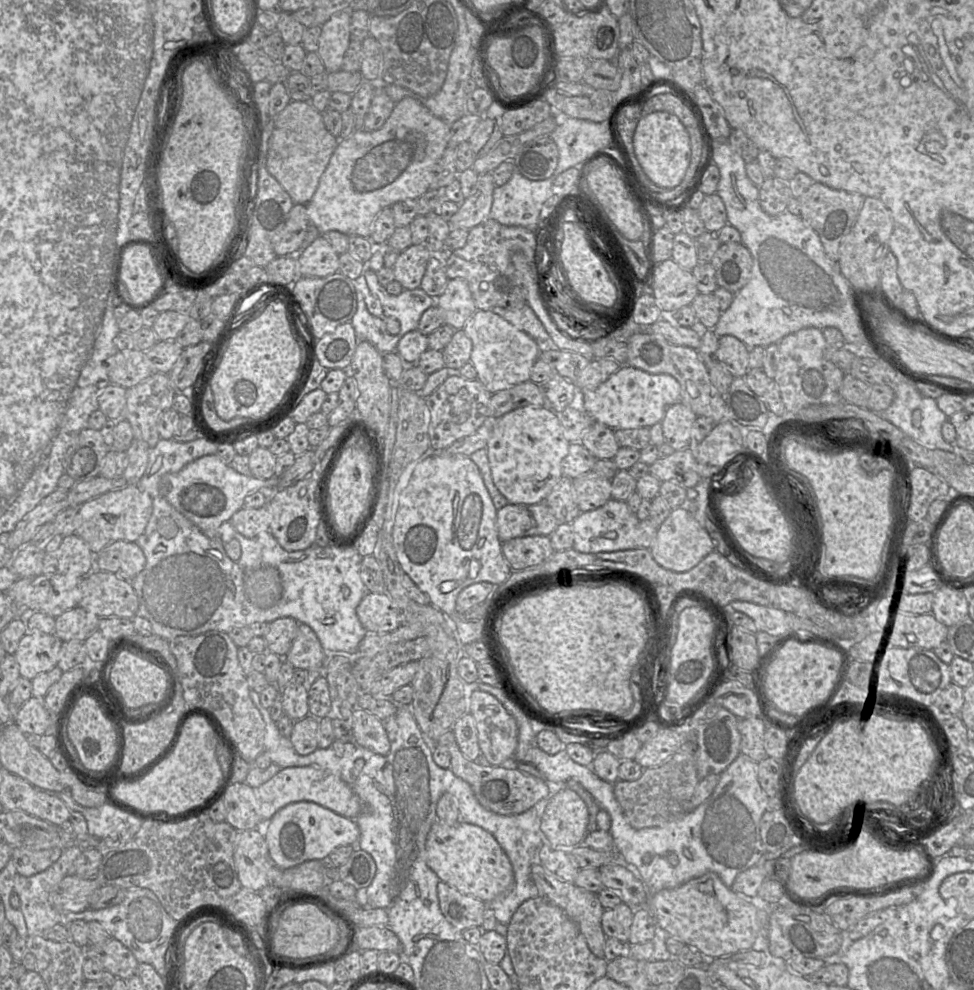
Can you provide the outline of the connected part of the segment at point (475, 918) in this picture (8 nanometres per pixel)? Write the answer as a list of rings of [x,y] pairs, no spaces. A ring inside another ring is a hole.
[[[447,883],[437,885],[439,907],[447,921],[460,931],[481,927],[487,903],[463,894]]]

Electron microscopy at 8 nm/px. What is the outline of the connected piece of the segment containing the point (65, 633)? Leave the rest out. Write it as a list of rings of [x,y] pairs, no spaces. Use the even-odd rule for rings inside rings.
[[[82,606],[67,610],[55,619],[54,634],[62,641],[85,641],[98,629],[100,617]]]

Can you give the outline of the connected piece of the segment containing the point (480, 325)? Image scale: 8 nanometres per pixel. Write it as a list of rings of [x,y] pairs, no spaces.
[[[476,310],[463,327],[472,341],[470,363],[477,371],[477,379],[492,394],[530,381],[531,370],[539,358],[542,346],[527,333],[489,310]]]

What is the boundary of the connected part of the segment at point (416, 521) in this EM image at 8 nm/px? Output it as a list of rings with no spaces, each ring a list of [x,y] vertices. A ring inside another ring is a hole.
[[[435,452],[431,456],[419,458],[417,461],[409,464],[399,478],[398,512],[392,529],[392,537],[398,561],[402,569],[409,575],[418,588],[429,596],[431,604],[448,616],[457,616],[456,600],[463,589],[479,582],[501,585],[507,581],[512,573],[512,569],[502,553],[502,543],[498,537],[496,519],[497,508],[493,504],[478,466],[469,456]]]

